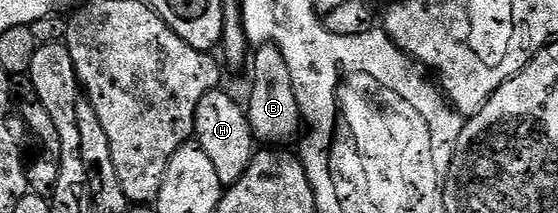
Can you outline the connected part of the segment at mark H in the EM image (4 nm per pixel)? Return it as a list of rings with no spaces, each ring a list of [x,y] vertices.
[[[215,90],[200,98],[200,106],[196,106],[193,139],[204,150],[204,154],[208,154],[212,166],[216,166],[216,174],[222,185],[229,186],[240,182],[244,170],[248,170],[256,151],[256,141],[247,109],[222,91]]]

